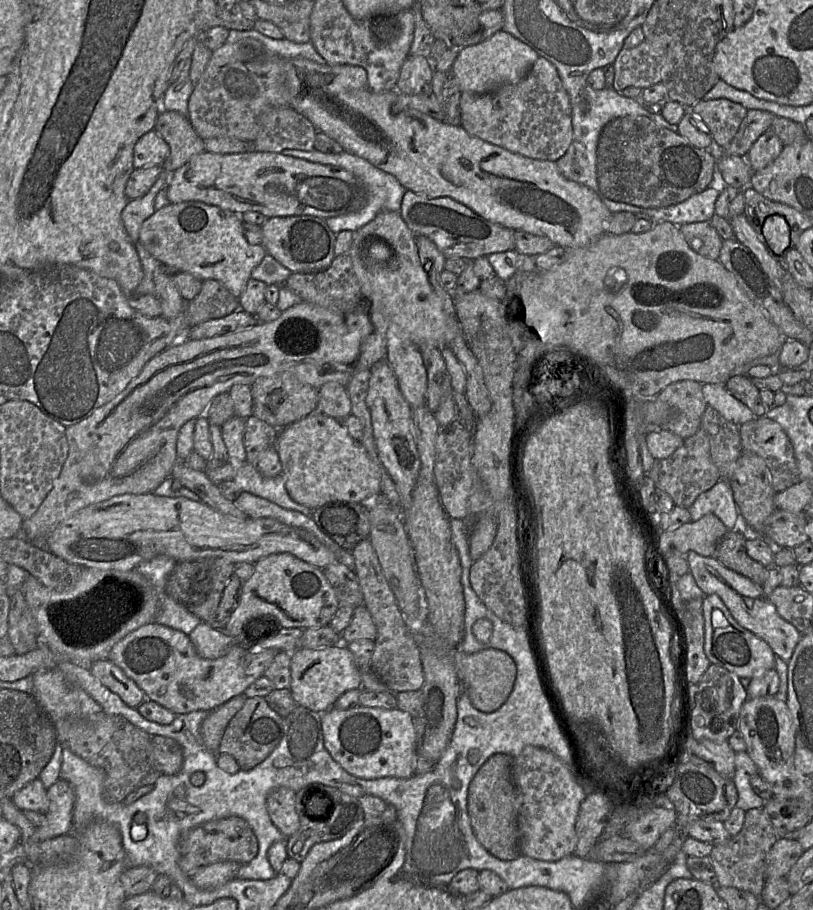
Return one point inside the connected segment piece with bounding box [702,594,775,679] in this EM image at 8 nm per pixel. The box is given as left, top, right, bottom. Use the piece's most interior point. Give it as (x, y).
(727, 644)

